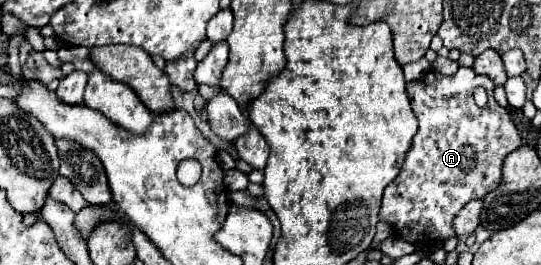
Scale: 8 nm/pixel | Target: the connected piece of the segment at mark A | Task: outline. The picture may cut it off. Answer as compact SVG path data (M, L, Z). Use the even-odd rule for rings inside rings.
M459 68L453 76L443 76L437 70L429 70L421 80L407 84L407 94L419 120L419 132L413 138L413 146L399 176L385 188L381 204L381 220L389 220L395 232L407 242L415 246L429 246L431 242L453 238L453 218L457 210L475 198L485 198L501 184L503 160L521 146L521 136L507 110L495 102L493 90L495 84L489 82L489 78L475 74L473 68ZM479 86L483 86L489 96L485 108L479 108L473 100L473 90Z

